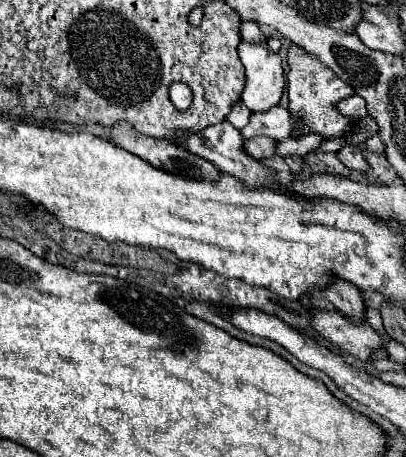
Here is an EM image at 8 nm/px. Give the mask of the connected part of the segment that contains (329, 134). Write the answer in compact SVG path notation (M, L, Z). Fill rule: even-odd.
M290 45L288 67L290 67L290 73L288 73L290 105L288 107L296 117L300 117L300 121L298 121L300 131L296 131L294 137L302 137L308 133L320 133L320 135L324 135L324 139L334 139L334 137L340 137L340 135L346 135L348 131L352 131L352 121L348 117L340 115L334 109L334 105L340 99L354 95L354 89L300 45Z

